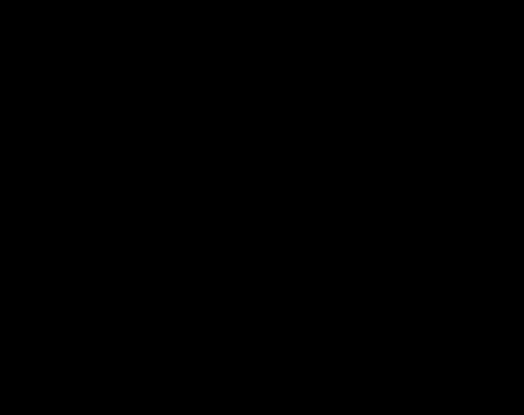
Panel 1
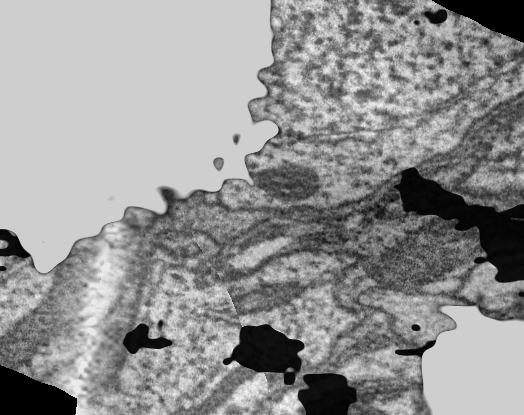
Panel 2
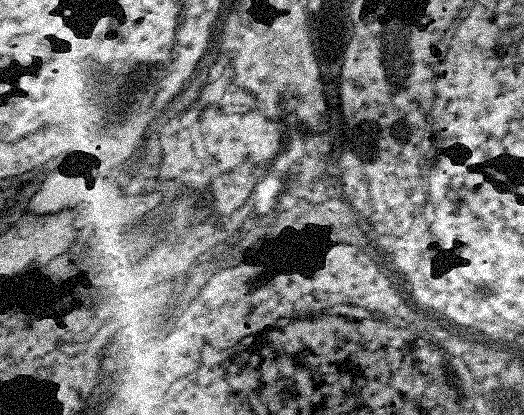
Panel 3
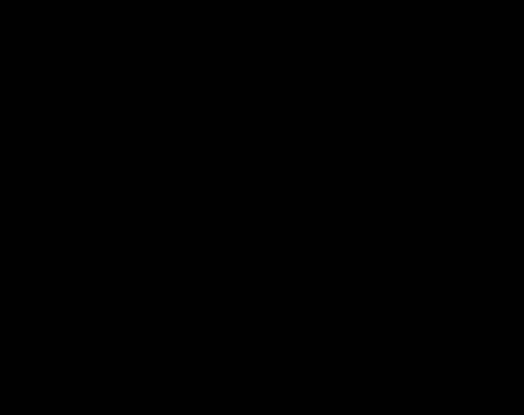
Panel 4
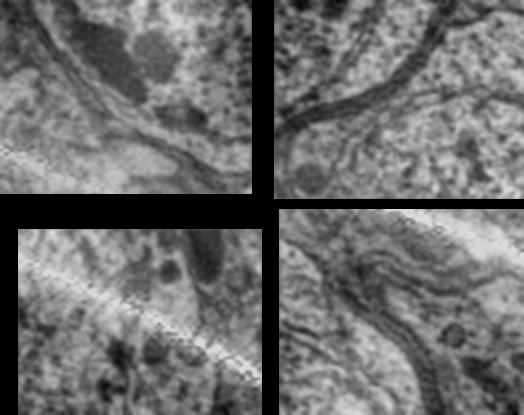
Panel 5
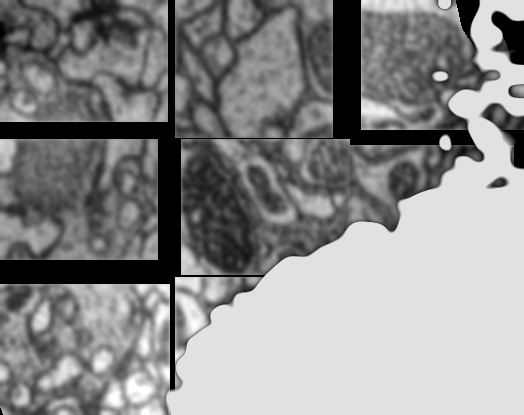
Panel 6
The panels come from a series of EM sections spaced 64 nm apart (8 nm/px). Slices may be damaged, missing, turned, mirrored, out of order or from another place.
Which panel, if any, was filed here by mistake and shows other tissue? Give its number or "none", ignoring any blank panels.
6

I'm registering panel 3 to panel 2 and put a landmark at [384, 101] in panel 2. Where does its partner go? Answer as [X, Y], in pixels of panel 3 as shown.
[209, 394]

